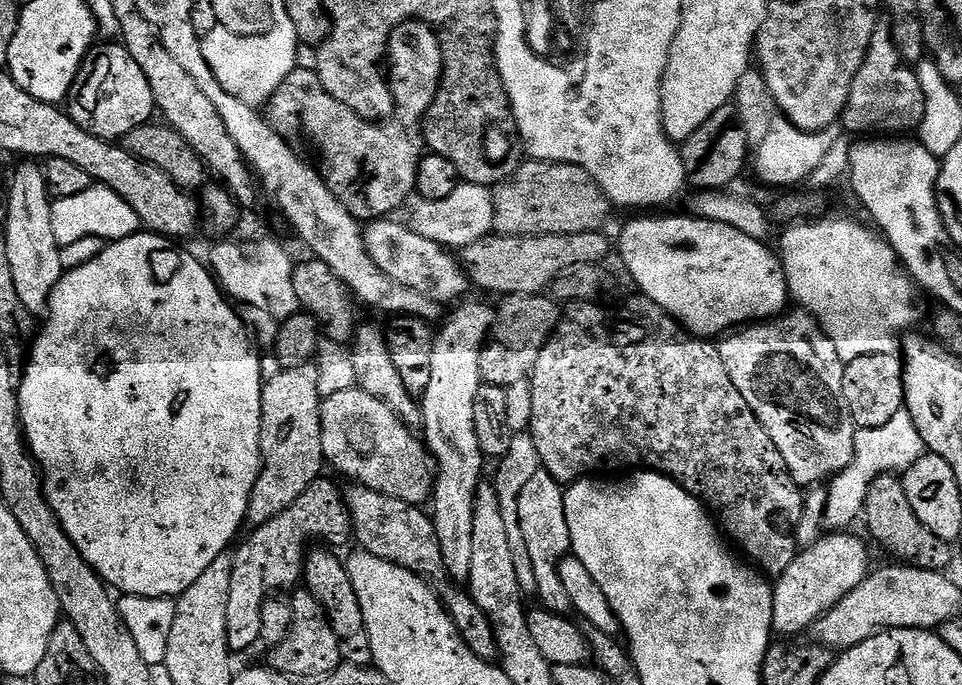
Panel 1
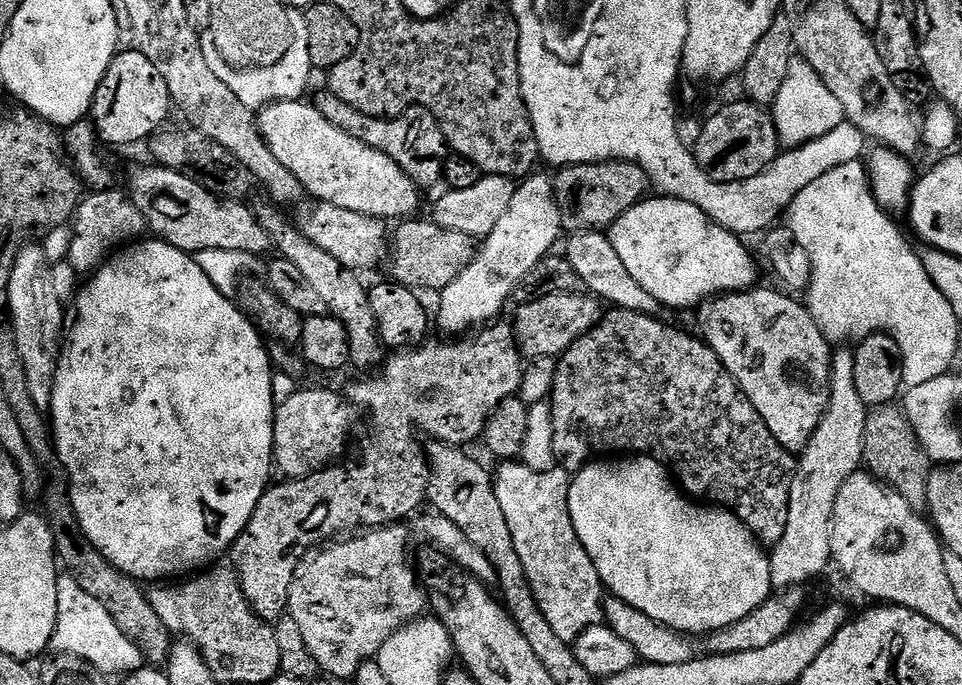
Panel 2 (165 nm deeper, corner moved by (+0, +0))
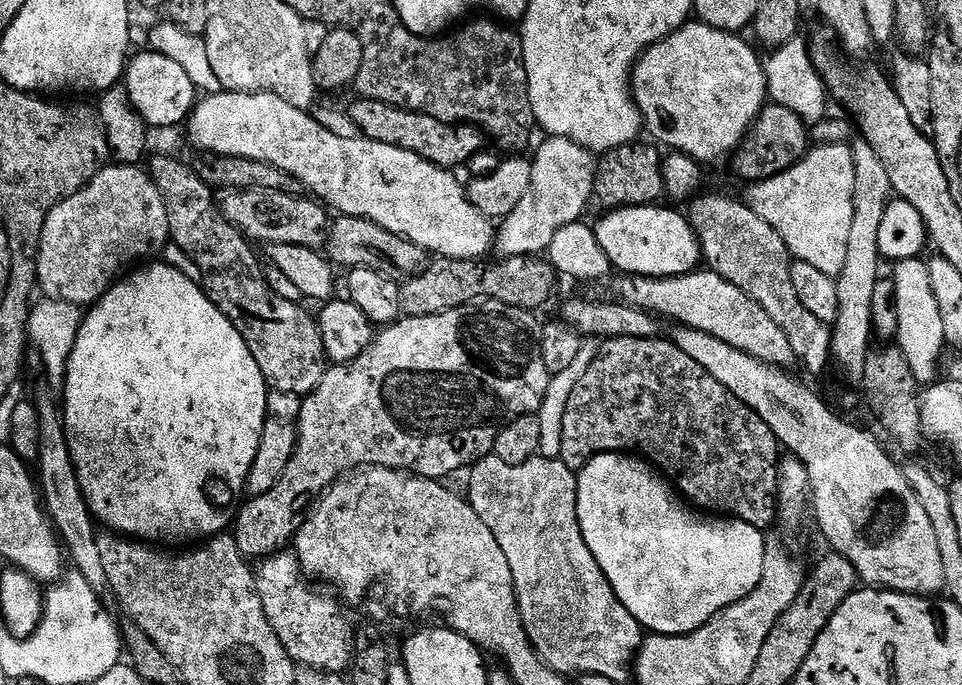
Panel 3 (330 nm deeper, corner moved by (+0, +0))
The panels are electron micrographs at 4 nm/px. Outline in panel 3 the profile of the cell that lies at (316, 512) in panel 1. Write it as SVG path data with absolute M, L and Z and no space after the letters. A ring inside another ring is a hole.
M486 300L463 308L446 310L442 314L433 316L404 316L389 324L383 330L377 331L372 337L370 346L354 358L349 364L332 364L327 369L321 384L316 391L303 397L300 406L300 418L296 424L296 449L274 490L266 490L266 494L253 496L245 499L239 505L234 521L234 535L236 545L240 547L240 553L245 558L267 558L276 555L277 552L287 549L296 539L296 531L306 519L306 513L317 503L319 497L323 496L337 480L345 474L359 469L361 466L375 466L377 468L399 468L411 470L415 475L425 476L427 480L443 481L444 476L451 472L463 473L471 469L472 465L479 460L485 460L487 456L493 455L496 439L500 429L505 424L514 422L519 416L535 416L539 413L542 402L546 398L550 374L546 370L546 362L542 362L542 346L540 345L540 334L542 331L541 321L536 321L537 313L526 308L511 308L505 304L498 304L495 300Z

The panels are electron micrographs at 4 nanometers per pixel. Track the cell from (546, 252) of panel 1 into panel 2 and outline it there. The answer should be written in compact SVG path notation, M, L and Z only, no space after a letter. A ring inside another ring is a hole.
M408 218L395 225L396 232L394 228L394 235L390 240L391 279L413 290L441 290L450 286L470 266L477 253L478 240L477 237L467 236L458 230L446 230L431 219L420 219Z

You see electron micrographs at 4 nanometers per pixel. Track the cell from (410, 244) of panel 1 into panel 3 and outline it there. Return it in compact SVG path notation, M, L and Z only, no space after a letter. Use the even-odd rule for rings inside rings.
M263 188L228 190L223 196L224 201L221 199L218 207L224 213L225 220L230 221L233 228L243 232L249 241L261 240L261 245L264 246L293 244L315 249L319 249L325 243L326 233L330 227L330 216L325 205L315 199L278 194Z

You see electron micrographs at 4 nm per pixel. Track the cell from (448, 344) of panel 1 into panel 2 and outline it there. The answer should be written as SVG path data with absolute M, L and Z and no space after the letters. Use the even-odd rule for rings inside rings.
M539 172L525 177L517 185L509 209L502 214L490 235L483 239L470 266L450 286L441 289L439 328L449 336L460 336L495 321L506 302L515 295L522 278L553 251L552 246L562 229L553 179Z

